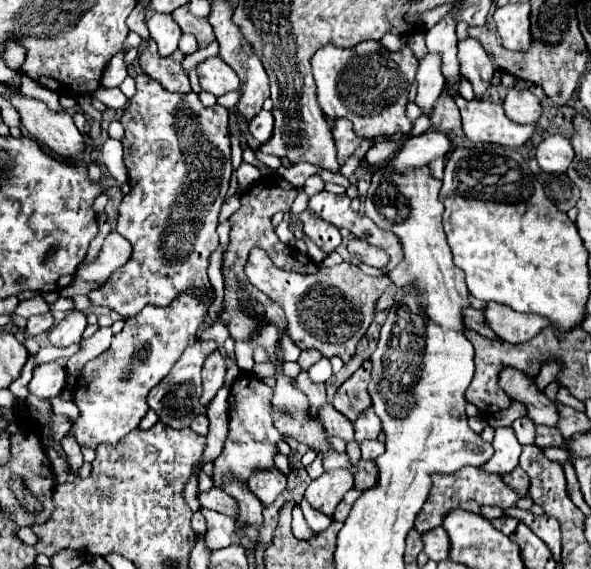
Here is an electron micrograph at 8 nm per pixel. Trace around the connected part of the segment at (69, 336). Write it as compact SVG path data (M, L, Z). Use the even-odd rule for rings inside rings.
M73 310L69 312L59 324L55 324L49 332L49 340L55 346L69 346L73 342L81 340L81 334L87 326L87 314Z

